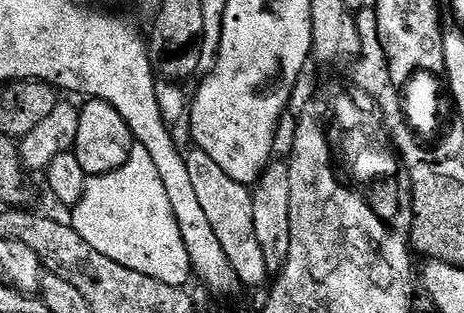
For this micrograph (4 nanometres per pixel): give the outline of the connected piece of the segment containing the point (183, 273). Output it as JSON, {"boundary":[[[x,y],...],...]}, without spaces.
{"boundary":[[[139,144],[133,145],[130,156],[122,168],[109,174],[94,174],[89,177],[82,200],[71,207],[70,225],[102,256],[142,272],[142,276],[154,276],[162,284],[187,287],[193,277],[190,256],[178,232],[178,220],[174,220],[174,208],[170,208],[170,196],[162,185],[162,176],[154,164],[150,152]]]}

